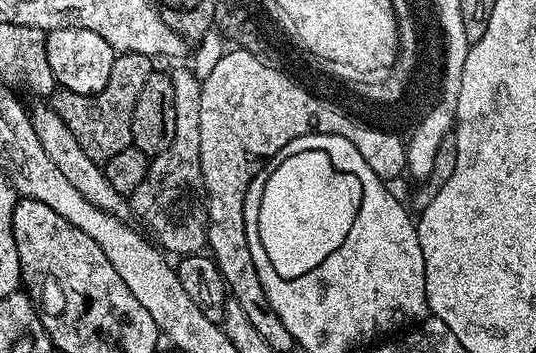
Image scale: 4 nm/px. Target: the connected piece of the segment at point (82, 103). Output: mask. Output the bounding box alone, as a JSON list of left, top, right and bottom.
[49,53,151,163]

